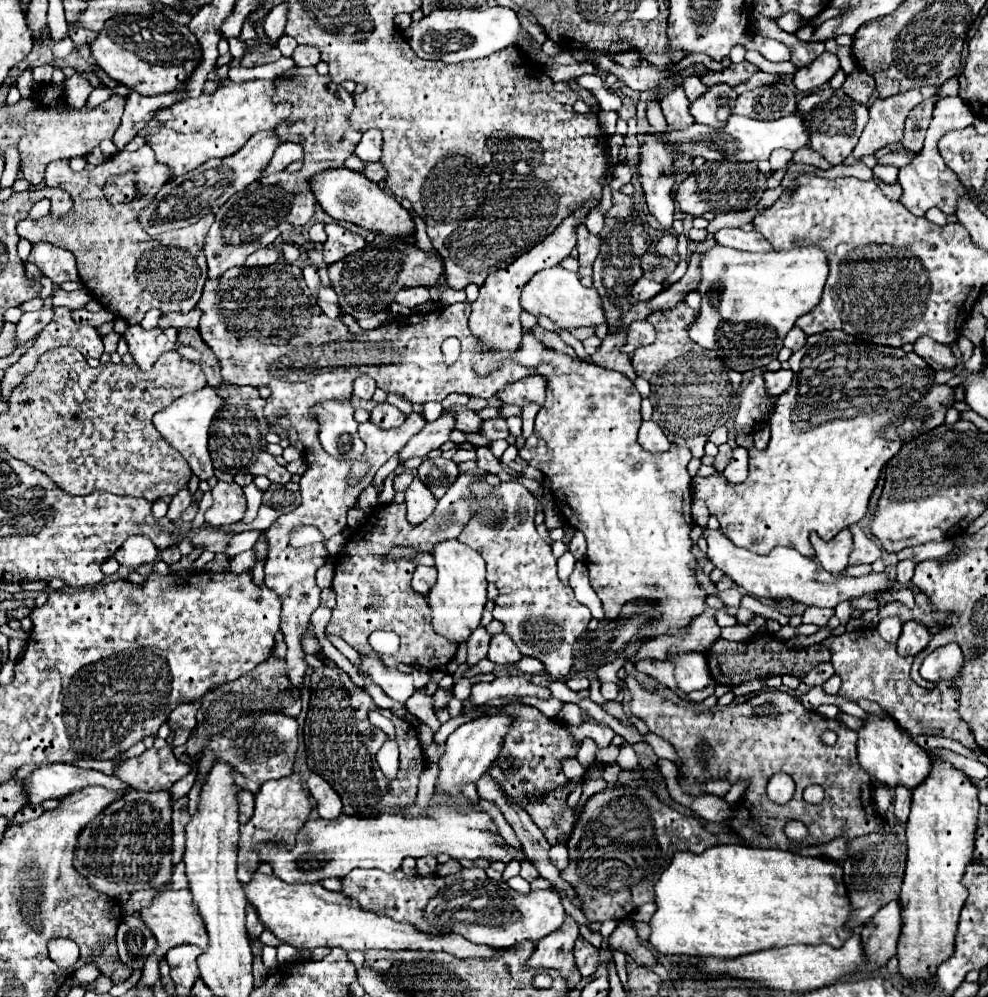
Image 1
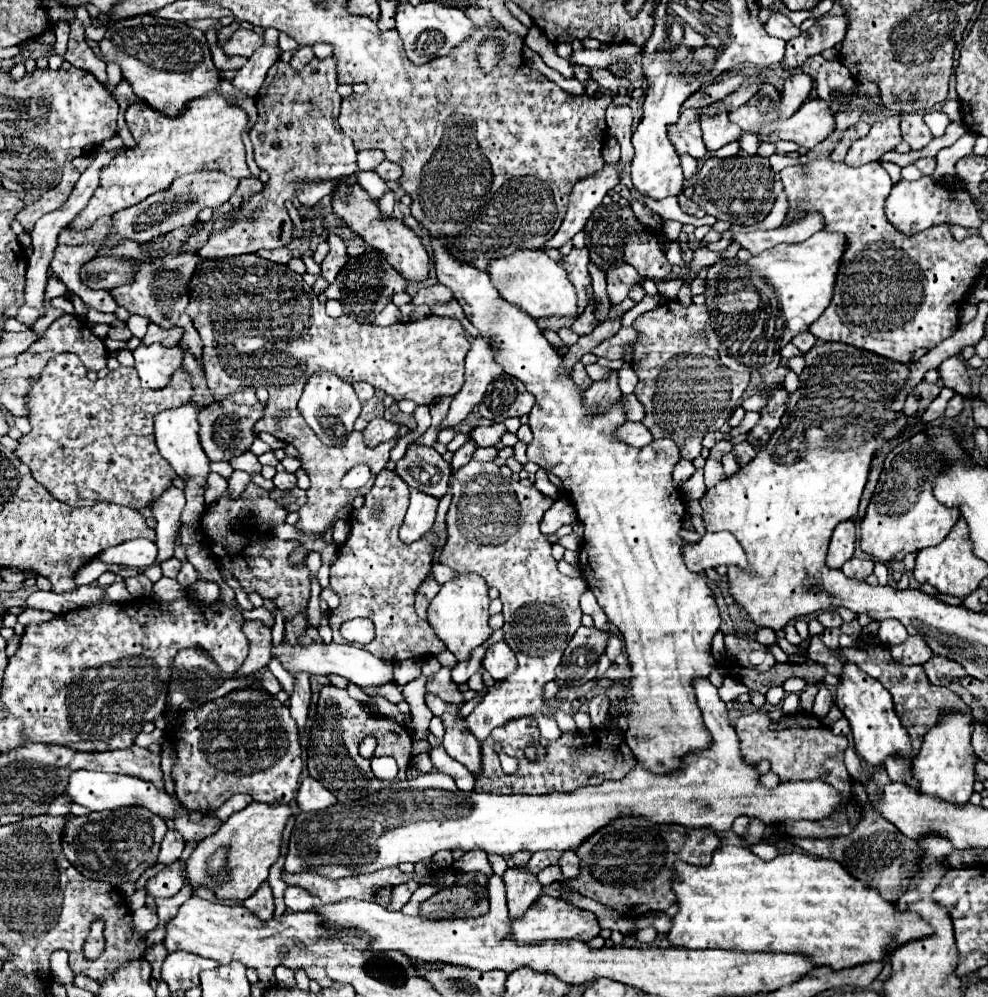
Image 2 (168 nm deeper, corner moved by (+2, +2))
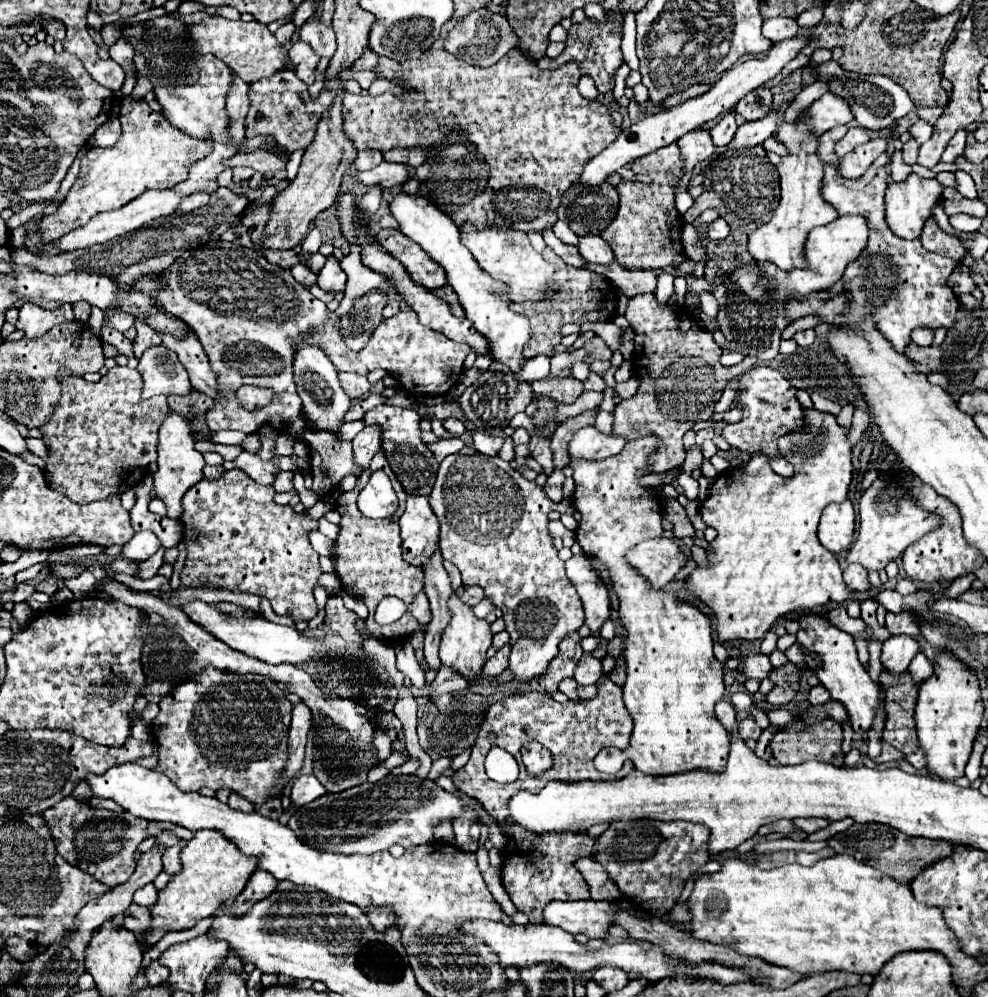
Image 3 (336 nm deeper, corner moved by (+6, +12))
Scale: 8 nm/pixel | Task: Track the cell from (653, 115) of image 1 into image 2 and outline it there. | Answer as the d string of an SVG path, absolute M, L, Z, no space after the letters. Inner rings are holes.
M689 155L680 156L680 161L684 177L688 180L694 178L694 176L698 172L697 161Z

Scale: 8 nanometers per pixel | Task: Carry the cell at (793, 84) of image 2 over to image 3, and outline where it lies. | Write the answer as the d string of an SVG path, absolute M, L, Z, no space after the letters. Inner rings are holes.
M775 94L775 104L773 104L773 112L761 120L755 122L745 122L743 126L737 128L735 138L731 140L729 148L739 150L739 148L753 148L763 144L769 136L773 136L775 128L777 128L777 120L781 118L781 106L785 106L789 102L787 94Z

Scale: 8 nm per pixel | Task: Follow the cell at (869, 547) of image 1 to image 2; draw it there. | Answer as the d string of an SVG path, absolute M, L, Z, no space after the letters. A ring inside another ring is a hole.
M853 556L851 560L847 560L845 564L843 564L843 572L845 572L845 576L849 576L849 578L855 578L855 580L865 580L865 576L869 576L871 572L873 572L873 560L869 560L869 558L863 558L863 556Z

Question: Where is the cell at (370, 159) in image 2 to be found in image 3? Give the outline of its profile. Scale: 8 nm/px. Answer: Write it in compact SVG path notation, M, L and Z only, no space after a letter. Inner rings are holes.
M365 150L365 152L359 152L357 160L353 162L357 172L363 172L363 170L371 170L375 166L379 166L383 162L383 154L377 152L377 150Z

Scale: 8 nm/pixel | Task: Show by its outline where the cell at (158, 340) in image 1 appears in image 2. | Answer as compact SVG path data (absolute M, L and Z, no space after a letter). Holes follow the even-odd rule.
M139 344L133 350L133 358L143 388L163 388L183 360L179 346L165 348L163 344Z

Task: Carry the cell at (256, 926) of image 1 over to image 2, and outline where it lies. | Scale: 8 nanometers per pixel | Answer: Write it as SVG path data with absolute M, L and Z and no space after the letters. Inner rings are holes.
M263 882L263 884L259 886L259 890L243 902L243 906L245 906L249 912L253 912L259 920L271 920L275 906L273 906L273 894L271 894L269 884Z

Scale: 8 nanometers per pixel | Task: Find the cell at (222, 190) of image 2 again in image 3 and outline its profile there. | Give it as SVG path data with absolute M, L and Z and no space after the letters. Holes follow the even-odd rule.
M147 190L145 194L137 196L135 200L131 200L129 204L125 204L123 208L119 210L113 210L113 212L103 212L103 214L97 214L95 218L91 218L89 224L65 234L61 240L59 240L59 250L61 252L71 252L71 250L79 250L79 248L87 248L91 244L105 244L121 234L127 234L127 232L133 232L137 230L139 226L143 224L149 224L151 220L159 218L159 216L169 216L175 212L177 204L183 200L181 194L175 194L173 190Z

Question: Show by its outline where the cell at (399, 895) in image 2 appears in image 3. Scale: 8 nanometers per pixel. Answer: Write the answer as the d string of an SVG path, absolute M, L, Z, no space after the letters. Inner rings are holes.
M375 908L375 910L369 910L367 912L369 916L369 922L373 924L375 930L387 930L389 926L393 926L393 916L385 910L385 908Z

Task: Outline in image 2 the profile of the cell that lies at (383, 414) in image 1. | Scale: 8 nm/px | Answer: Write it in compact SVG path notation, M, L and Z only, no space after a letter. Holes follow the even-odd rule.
M373 418L367 428L363 430L365 434L365 442L369 446L377 446L379 442L385 442L385 440L391 440L393 436L397 436L399 432L399 424L395 422L389 422L385 418Z

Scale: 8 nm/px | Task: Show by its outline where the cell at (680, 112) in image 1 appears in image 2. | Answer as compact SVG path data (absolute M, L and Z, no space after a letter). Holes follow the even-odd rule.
M695 108L683 110L679 120L669 126L667 134L669 134L669 140L673 142L677 154L689 154L693 158L703 158L707 154Z

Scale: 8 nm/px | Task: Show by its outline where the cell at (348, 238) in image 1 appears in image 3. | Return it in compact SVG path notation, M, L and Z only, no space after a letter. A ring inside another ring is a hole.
M329 256L325 266L319 272L319 280L317 280L319 288L325 292L343 292L345 282L347 282L347 276L345 276L343 268L339 266L339 262L333 256Z

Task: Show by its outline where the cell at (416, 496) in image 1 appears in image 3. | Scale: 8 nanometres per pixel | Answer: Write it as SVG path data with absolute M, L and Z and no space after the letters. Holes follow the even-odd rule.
M407 496L407 508L401 516L403 558L411 566L425 566L439 548L439 522L427 496Z

